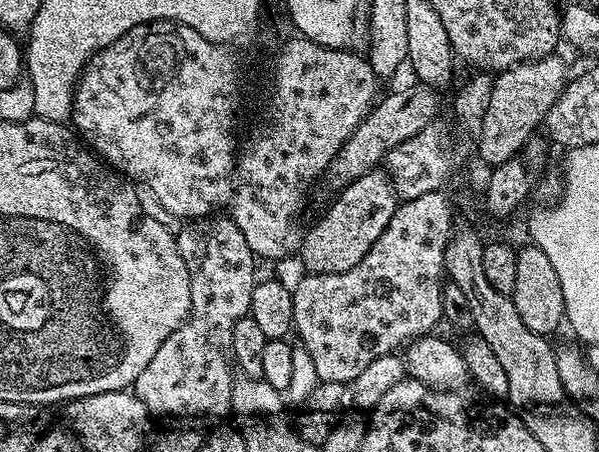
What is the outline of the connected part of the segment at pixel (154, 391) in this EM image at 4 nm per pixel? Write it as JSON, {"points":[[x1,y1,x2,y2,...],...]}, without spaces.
{"points":[[228,215,195,217,183,225,186,226,177,230,176,236,180,259,184,259,188,267,188,279,192,287,190,315,171,337,160,343,160,351,156,351,156,355,152,355,148,362,148,367,140,371,140,379,134,381,132,392,146,404,147,411,155,418,227,416,230,413,234,377,230,373,232,361,226,348,235,323,250,312,252,291,256,284,256,258,244,240,244,233]]}

